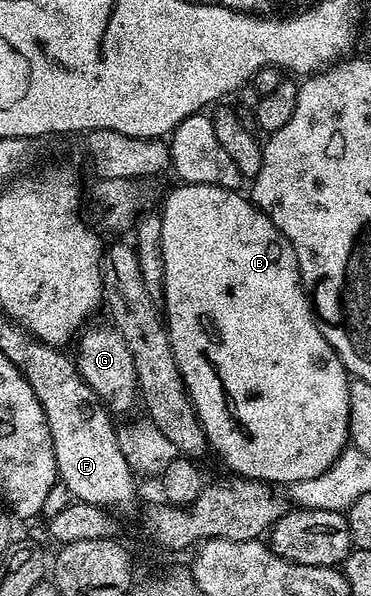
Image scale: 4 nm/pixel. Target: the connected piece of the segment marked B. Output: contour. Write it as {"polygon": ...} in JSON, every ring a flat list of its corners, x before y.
{"polygon":[[180,183,177,186,177,189,173,193,171,190,162,202,162,259,164,260,162,313,166,318,170,347,174,351,178,371,182,375,192,406,196,408,197,419,205,431,211,452,216,452,232,468,231,472,235,476,249,477,251,481,291,483,302,479,314,479,314,475,322,475,322,471,330,468,338,459,340,452,349,444,350,374,322,335,313,302,300,279,300,264,294,247,258,206,253,205,245,194,243,197,243,192,213,185]]}

